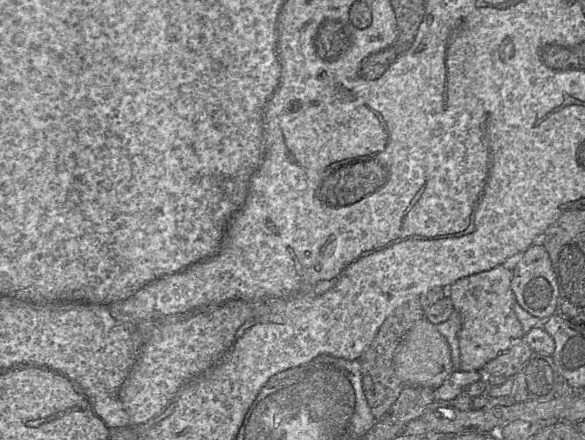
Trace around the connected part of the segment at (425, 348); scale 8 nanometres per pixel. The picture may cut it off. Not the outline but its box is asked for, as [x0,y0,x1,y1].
[393,317,454,389]

